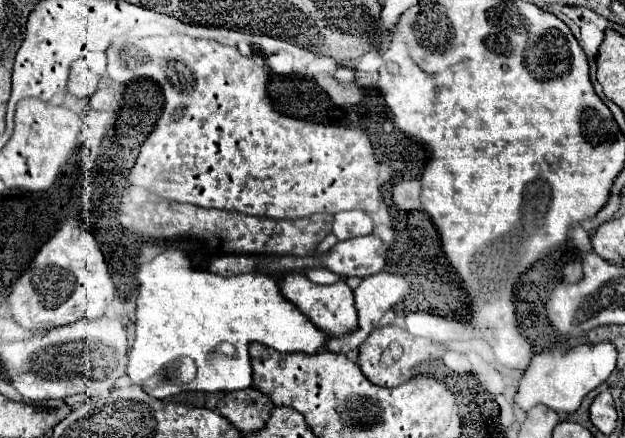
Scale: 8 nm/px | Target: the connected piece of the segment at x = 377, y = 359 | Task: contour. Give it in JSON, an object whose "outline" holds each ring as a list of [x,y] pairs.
{"outline":[[[394,325],[378,327],[360,345],[358,365],[362,367],[362,373],[374,385],[380,385],[380,387],[398,387],[402,383],[406,383],[414,375],[414,367],[420,365],[420,361],[426,359],[428,349],[424,349],[420,343],[428,343],[428,341],[412,337],[406,329],[400,329],[400,327],[394,327]]]}

